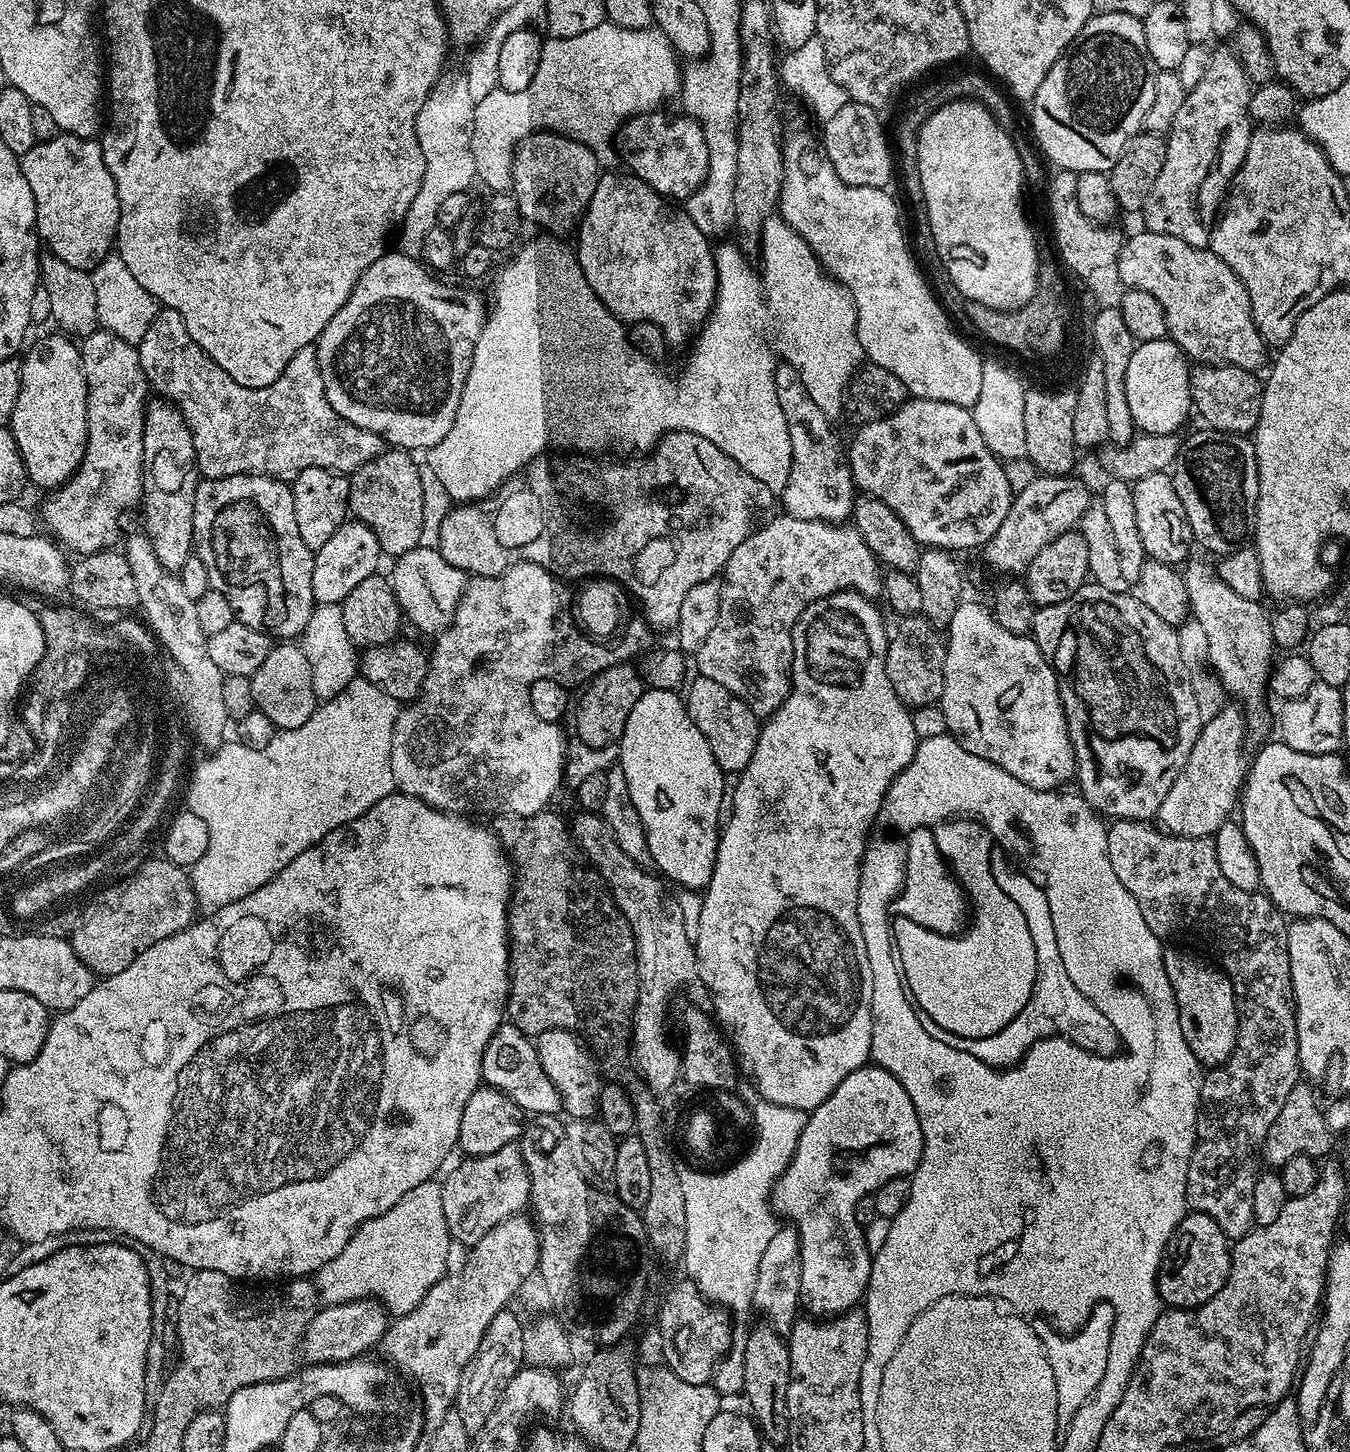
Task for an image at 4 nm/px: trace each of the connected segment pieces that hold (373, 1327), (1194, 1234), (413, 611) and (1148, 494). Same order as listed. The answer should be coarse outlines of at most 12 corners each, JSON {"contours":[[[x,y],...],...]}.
{"contours":[[[379,1300],[324,1306],[299,1355],[341,1364],[375,1349],[389,1313]],[[1189,1211],[1156,1287],[1168,1308],[1210,1302],[1232,1266],[1230,1237]],[[439,547],[395,557],[401,613],[420,628],[451,617],[466,573]],[[1168,472],[1132,484],[1148,558],[1183,565],[1194,537]]]}

